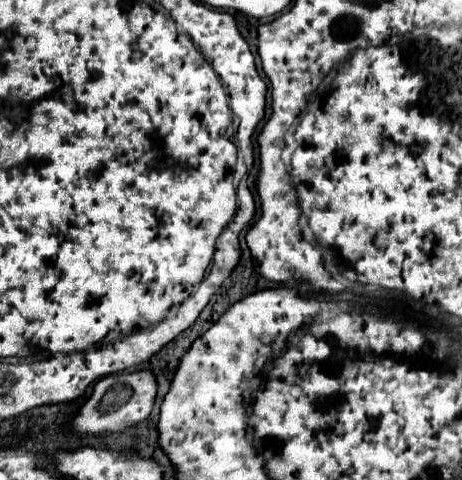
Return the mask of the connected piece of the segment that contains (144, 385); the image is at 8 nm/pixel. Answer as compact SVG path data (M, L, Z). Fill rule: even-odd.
M132 371L132 373L118 373L102 377L92 397L80 407L78 415L72 419L72 429L78 433L102 433L102 431L124 431L130 425L144 421L154 405L154 397L158 393L158 381L154 371Z

